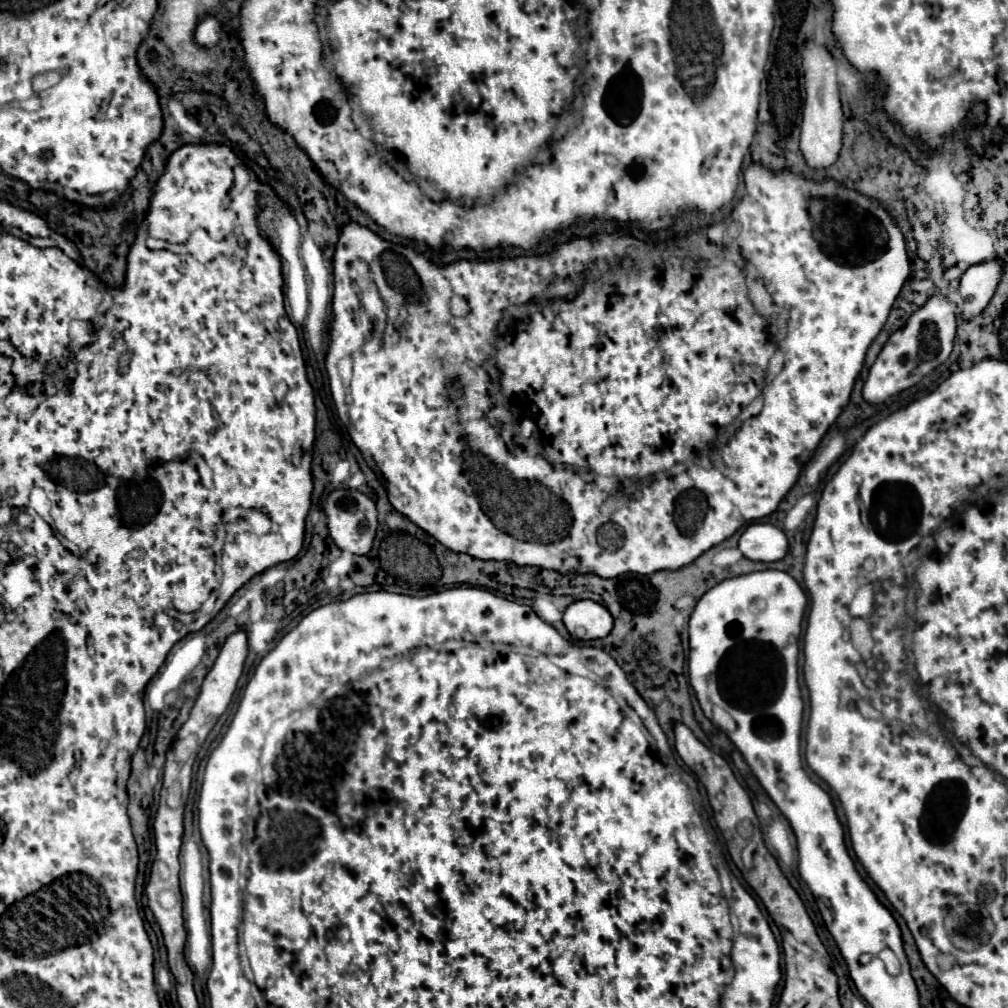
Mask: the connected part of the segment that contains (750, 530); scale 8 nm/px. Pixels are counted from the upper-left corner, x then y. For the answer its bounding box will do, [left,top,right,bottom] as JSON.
[740,524,788,562]

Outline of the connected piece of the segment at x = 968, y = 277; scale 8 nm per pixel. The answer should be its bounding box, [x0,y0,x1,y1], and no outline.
[960,258,1004,318]

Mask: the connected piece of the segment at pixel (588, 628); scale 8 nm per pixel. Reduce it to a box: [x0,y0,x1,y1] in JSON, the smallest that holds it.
[562,600,614,640]

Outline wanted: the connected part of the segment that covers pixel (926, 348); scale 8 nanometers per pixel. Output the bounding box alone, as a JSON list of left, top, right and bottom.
[862,294,958,404]

